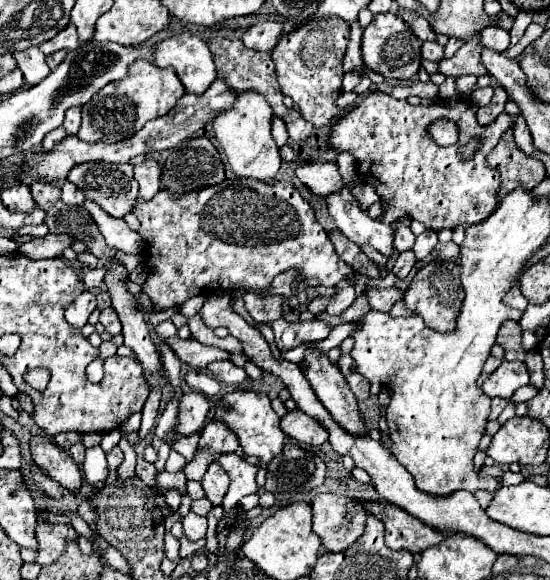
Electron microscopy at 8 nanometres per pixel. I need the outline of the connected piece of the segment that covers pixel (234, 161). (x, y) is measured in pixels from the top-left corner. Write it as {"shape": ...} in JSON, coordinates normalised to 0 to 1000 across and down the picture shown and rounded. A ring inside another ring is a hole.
{"shape":[[[447,157],[447,160],[433,160],[433,174],[425,178],[422,188],[404,191],[400,198],[389,202],[385,219],[389,219],[389,233],[400,243],[415,281],[422,288],[422,295],[433,305],[447,305],[447,309],[465,309],[465,312],[480,312],[480,316],[495,316],[509,284],[513,284],[513,271],[505,260],[505,250],[498,247],[495,236],[495,188],[484,178],[484,171],[462,157]]]}

